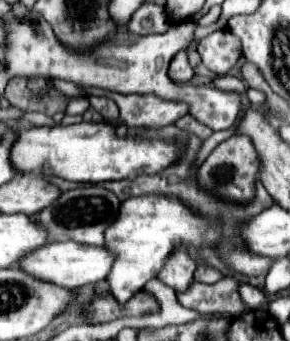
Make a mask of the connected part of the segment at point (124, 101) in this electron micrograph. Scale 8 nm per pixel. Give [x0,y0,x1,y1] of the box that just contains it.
[109,94,189,126]

